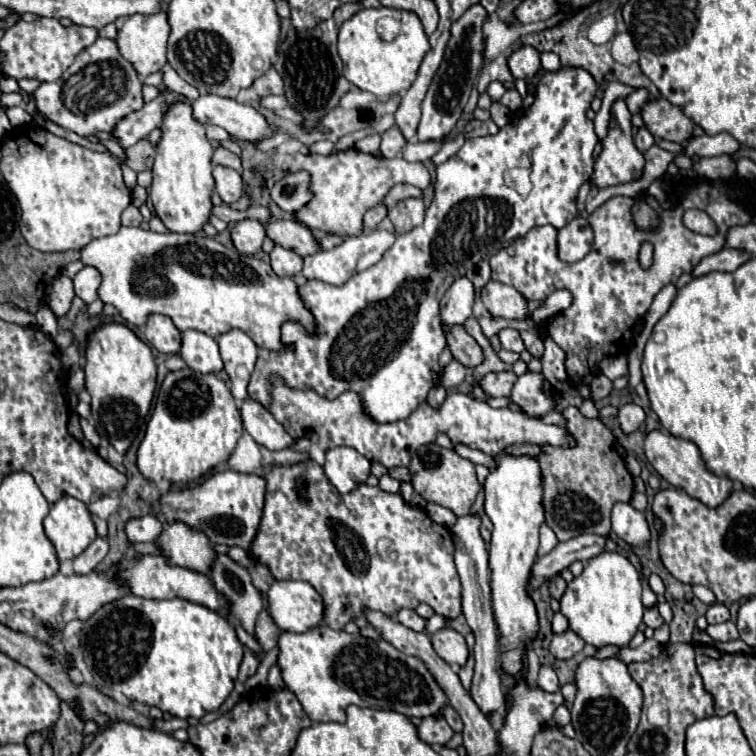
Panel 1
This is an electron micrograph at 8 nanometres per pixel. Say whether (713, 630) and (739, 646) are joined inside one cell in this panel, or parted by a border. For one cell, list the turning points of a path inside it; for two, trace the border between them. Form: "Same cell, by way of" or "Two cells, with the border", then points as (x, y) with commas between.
Two cells, with the border (714, 640), (728, 642), (739, 638)

